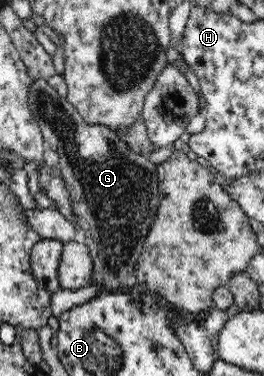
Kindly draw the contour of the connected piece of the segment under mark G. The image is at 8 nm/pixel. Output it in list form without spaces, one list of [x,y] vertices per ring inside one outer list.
[[[43,79],[33,81],[28,97],[31,113],[41,128],[46,144],[59,155],[61,177],[69,191],[76,222],[85,232],[86,246],[91,249],[93,283],[102,284],[109,292],[138,288],[135,265],[141,257],[147,233],[157,218],[161,204],[157,164],[150,160],[150,155],[129,149],[129,144],[119,137],[118,132],[107,126],[91,126],[85,122],[75,107],[65,97],[60,96],[47,81]]]

